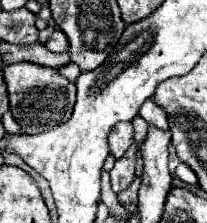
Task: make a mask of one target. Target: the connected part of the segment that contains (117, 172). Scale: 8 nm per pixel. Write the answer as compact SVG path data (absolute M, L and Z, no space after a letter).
M131 144L125 156L117 160L111 170L111 186L115 194L129 188L129 184L135 180L135 160L137 160L137 144Z

